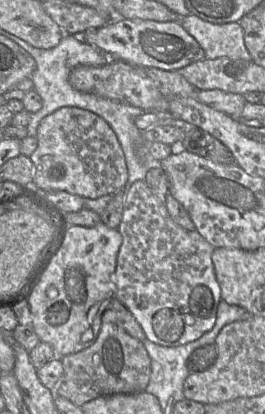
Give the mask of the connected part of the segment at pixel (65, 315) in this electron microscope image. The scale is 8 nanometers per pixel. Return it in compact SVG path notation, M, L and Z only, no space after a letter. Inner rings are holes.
M99 222L94 227L69 225L63 245L34 288L28 303L32 326L41 342L50 344L55 354L63 356L77 353L91 346L97 339L104 311L116 297L117 256L123 237L118 229Z

